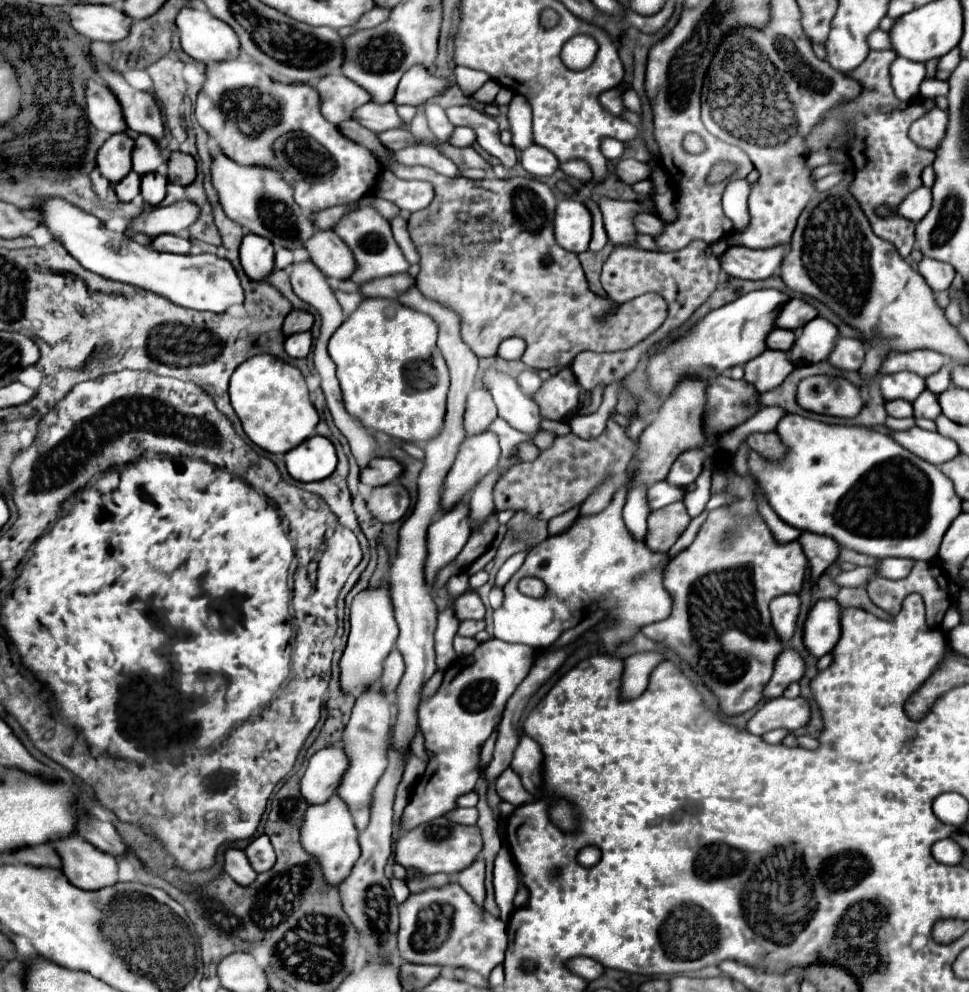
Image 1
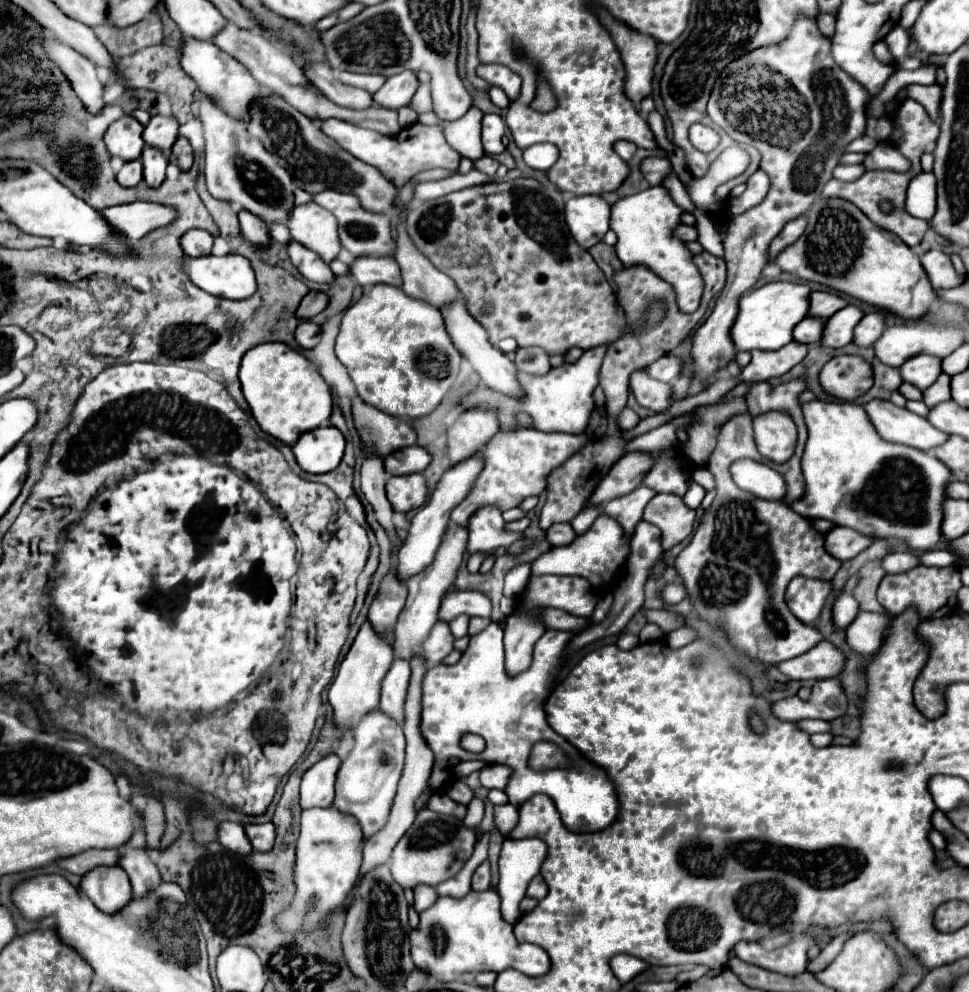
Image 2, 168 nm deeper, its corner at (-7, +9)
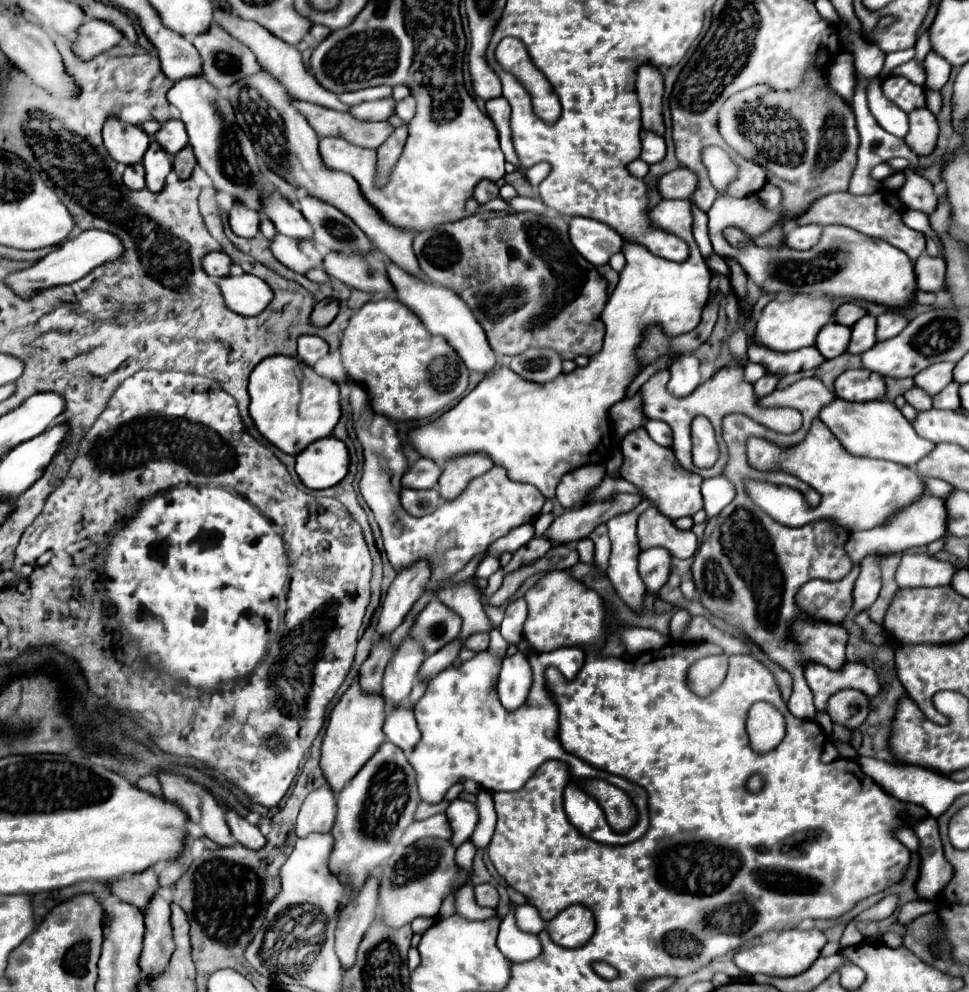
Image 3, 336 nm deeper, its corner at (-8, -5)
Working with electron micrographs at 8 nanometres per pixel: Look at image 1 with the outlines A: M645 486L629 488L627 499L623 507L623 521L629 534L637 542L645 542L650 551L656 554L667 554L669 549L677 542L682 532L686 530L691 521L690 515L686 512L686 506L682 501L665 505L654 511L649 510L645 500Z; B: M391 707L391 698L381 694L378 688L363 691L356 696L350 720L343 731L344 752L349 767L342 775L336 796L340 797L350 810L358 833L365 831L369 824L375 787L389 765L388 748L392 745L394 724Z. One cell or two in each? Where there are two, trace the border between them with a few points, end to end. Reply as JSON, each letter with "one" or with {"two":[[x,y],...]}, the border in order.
{"A":{"two":[[651,511],[646,517],[645,541]]},"B":"one"}

